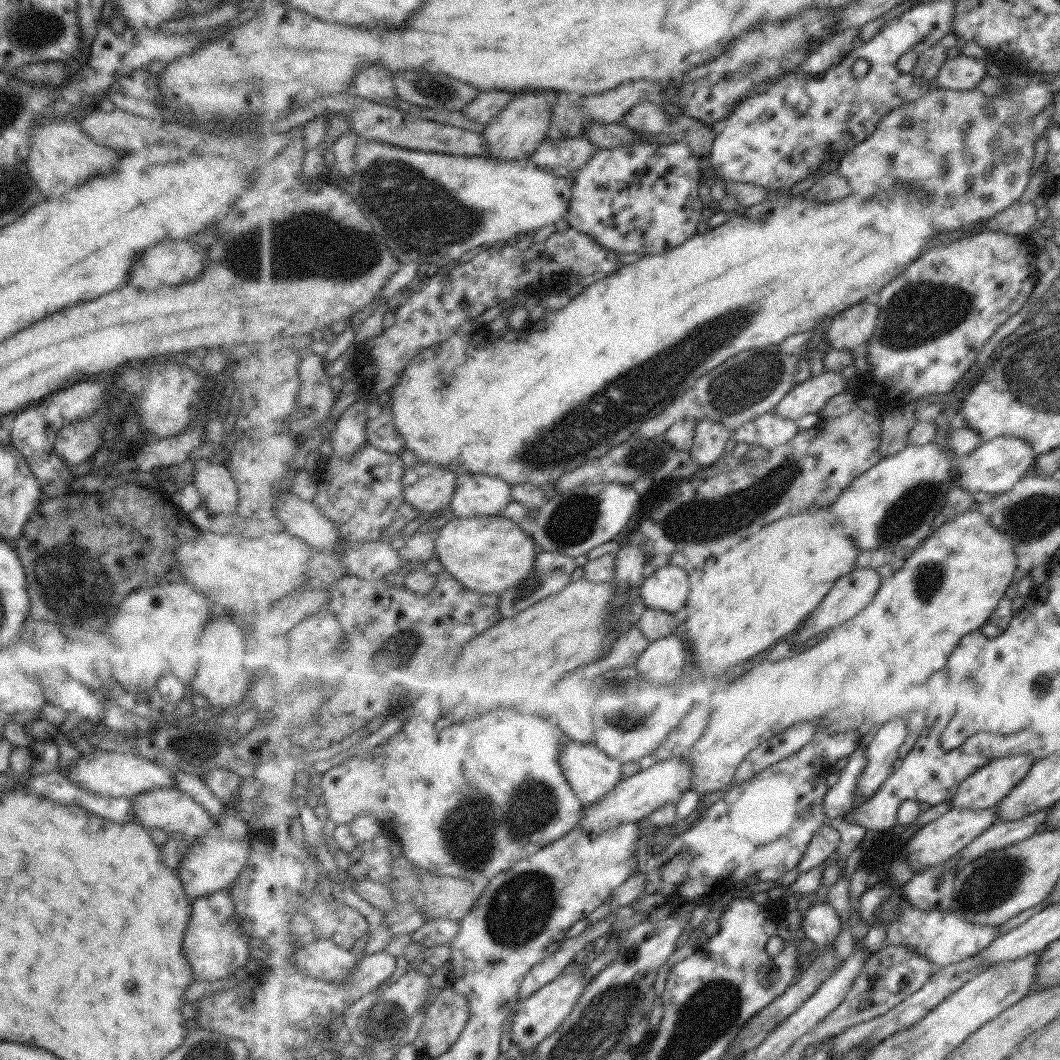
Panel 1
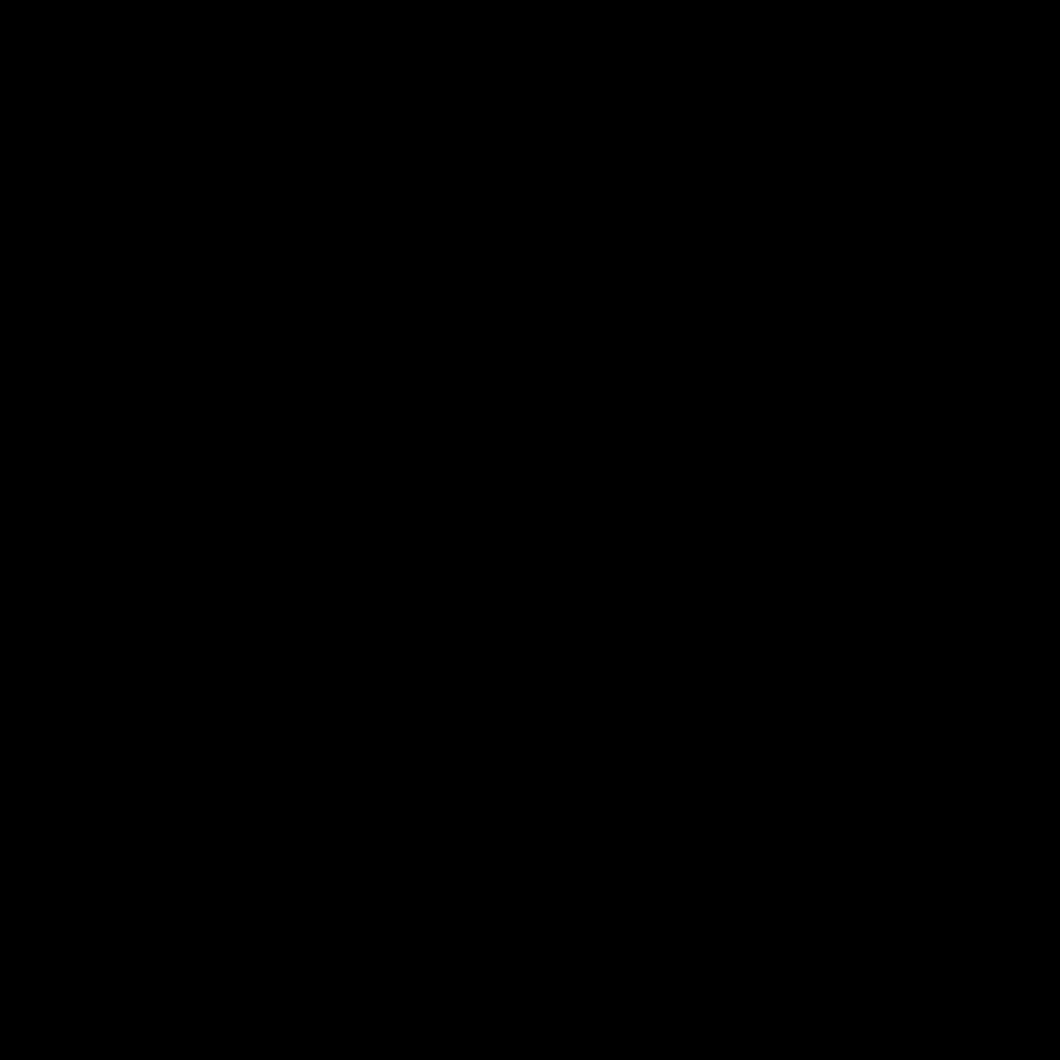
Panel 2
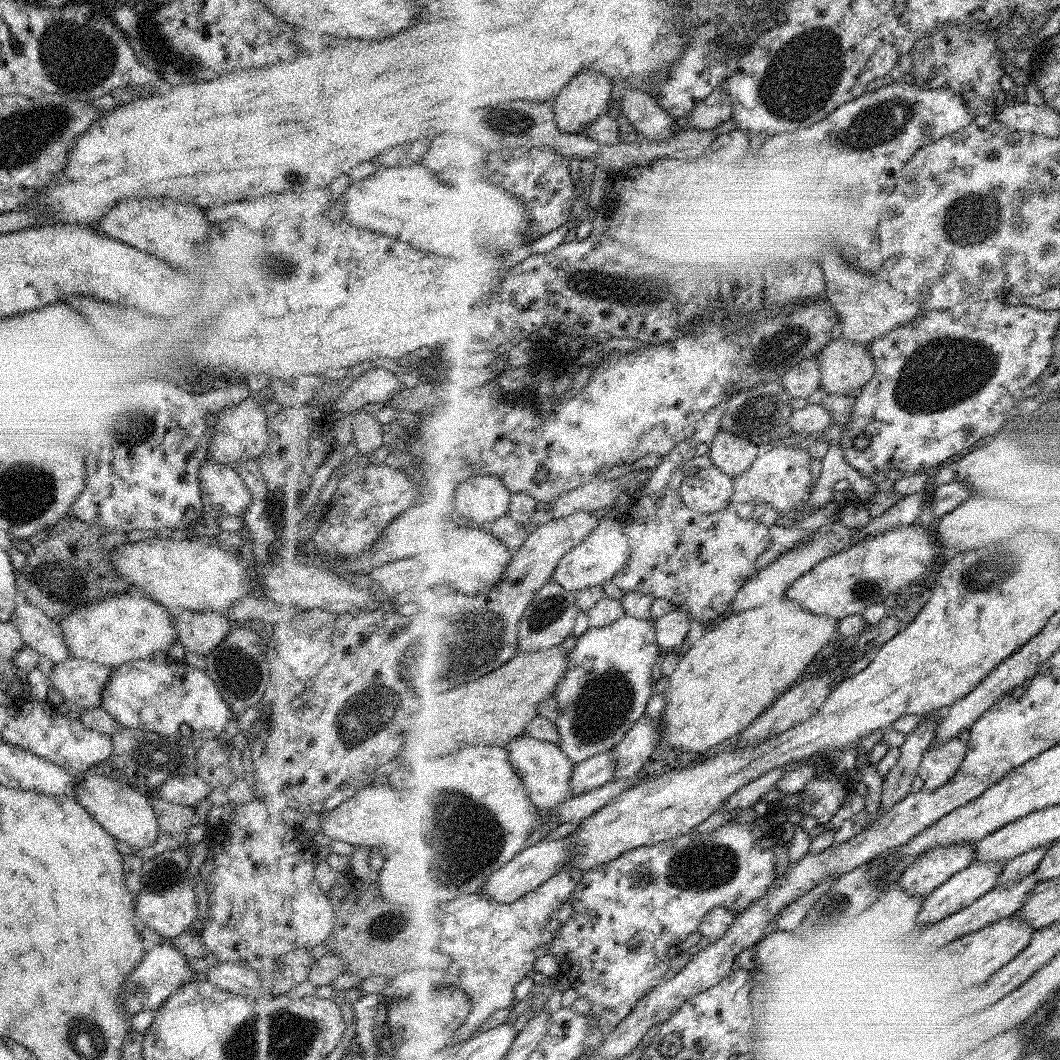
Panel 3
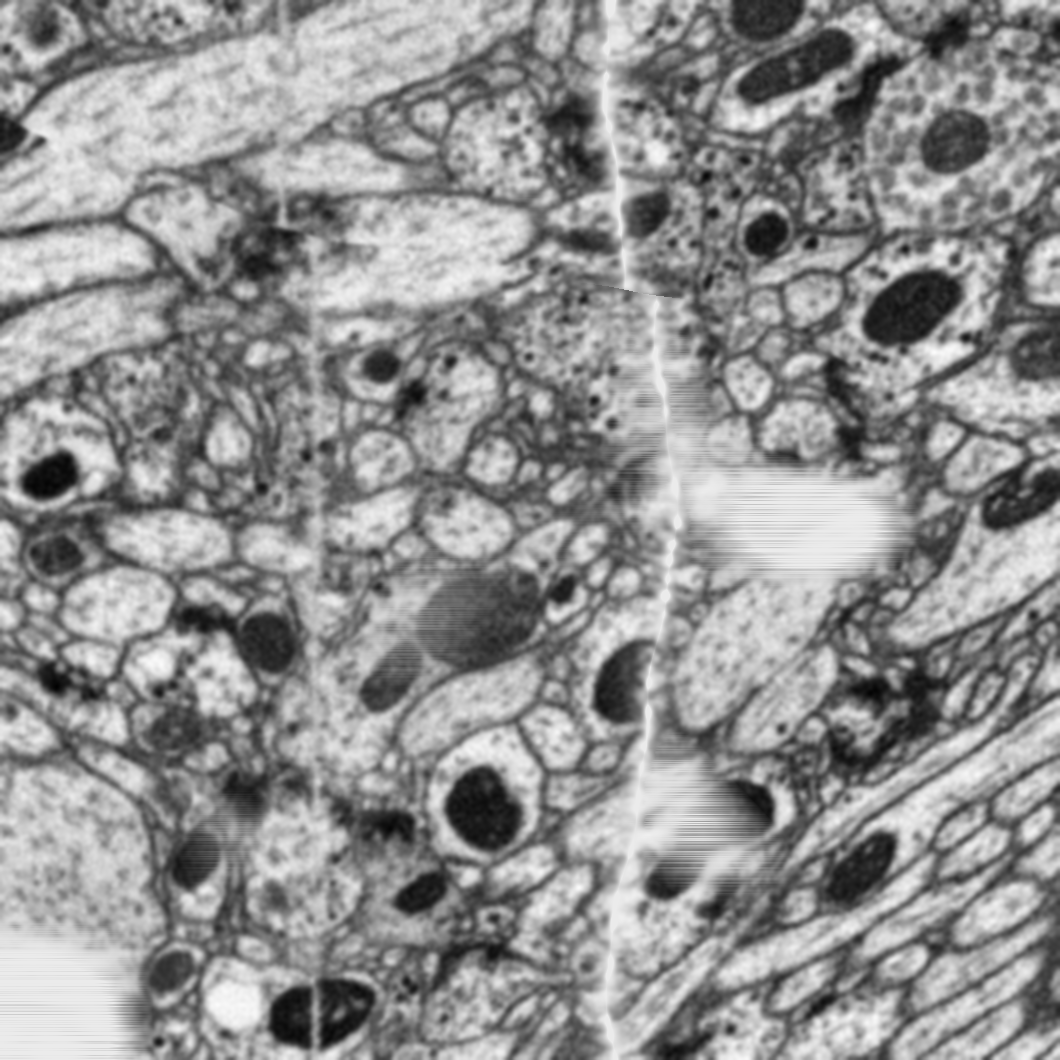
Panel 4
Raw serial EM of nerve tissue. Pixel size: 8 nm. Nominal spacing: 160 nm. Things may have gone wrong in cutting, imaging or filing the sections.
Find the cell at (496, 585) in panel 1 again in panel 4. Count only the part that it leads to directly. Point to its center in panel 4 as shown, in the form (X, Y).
(461, 523)

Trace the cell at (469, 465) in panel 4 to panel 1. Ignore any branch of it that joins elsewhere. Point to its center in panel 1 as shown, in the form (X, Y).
(477, 495)

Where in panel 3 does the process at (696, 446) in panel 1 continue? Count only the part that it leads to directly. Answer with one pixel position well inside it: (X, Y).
(733, 453)

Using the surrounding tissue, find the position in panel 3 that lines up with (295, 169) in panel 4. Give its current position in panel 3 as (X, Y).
(321, 210)

